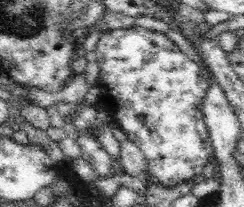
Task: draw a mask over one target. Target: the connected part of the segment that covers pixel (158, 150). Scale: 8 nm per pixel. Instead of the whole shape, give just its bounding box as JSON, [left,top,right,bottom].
[95,26,213,187]

